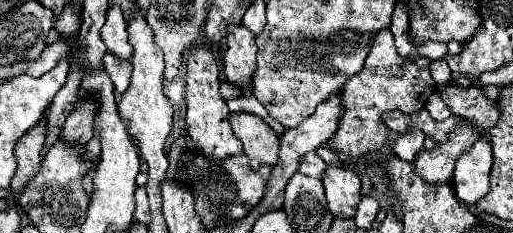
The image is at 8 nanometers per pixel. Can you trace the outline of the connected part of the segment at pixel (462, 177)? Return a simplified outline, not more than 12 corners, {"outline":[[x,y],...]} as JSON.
{"outline":[[477,140],[461,154],[453,188],[475,206],[489,194],[491,146]]}

